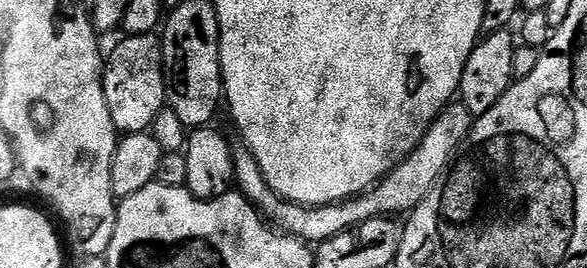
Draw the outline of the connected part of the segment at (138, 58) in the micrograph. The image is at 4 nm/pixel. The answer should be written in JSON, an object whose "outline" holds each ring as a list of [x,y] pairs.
{"outline":[[[147,33],[137,37],[125,36],[112,49],[112,54],[107,54],[104,63],[104,94],[110,111],[110,119],[114,123],[117,134],[149,132],[158,119],[160,112],[166,108],[166,86],[164,83],[164,51],[159,36]]]}

